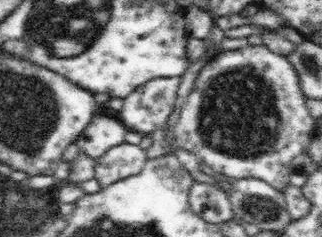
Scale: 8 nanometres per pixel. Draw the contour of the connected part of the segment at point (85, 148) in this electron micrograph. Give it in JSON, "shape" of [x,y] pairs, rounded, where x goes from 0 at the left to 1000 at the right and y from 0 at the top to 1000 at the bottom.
{"shape":[[[298,481],[280,523],[255,553],[239,595],[239,620],[255,646],[298,675],[342,624],[382,608],[398,544],[357,498]]]}

